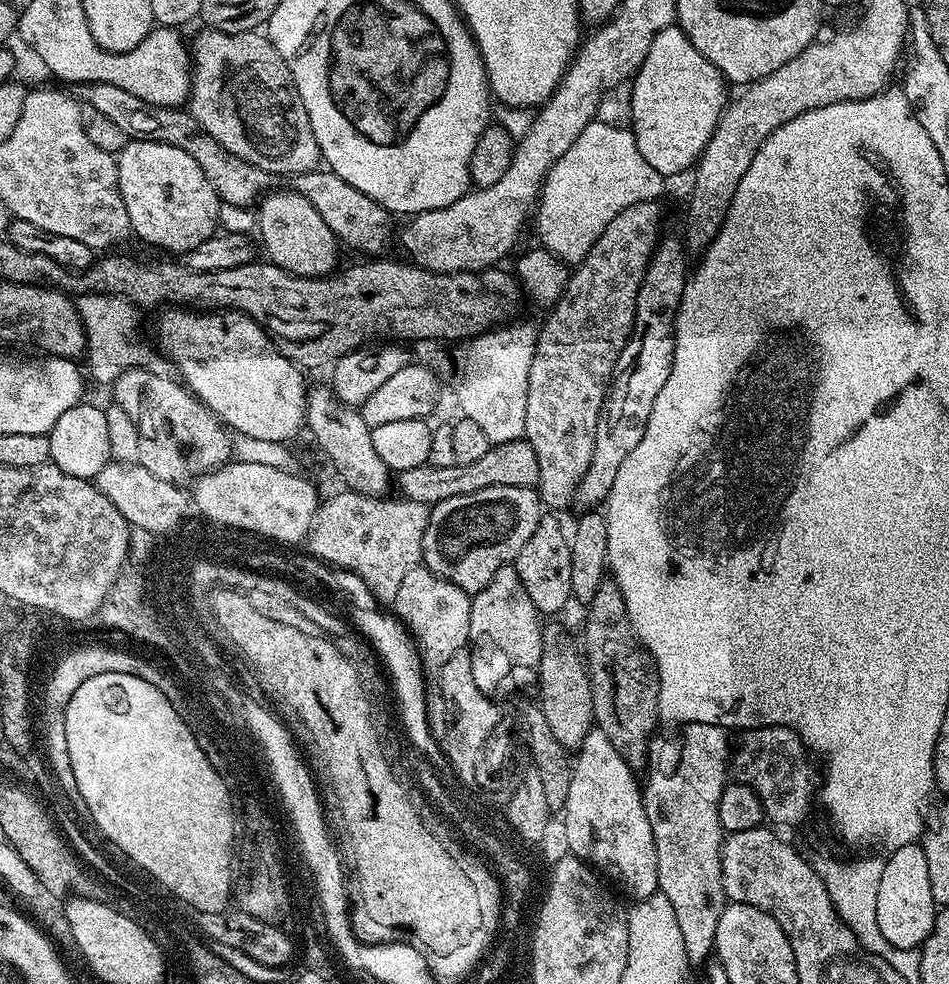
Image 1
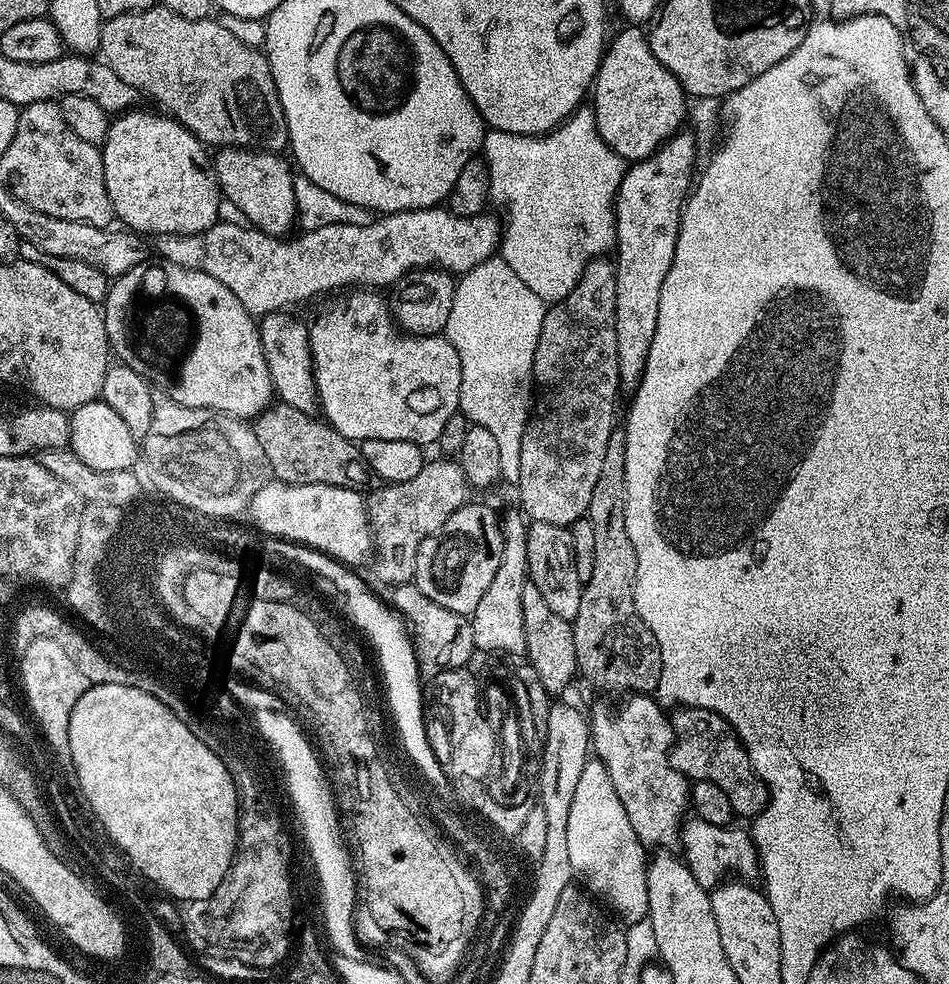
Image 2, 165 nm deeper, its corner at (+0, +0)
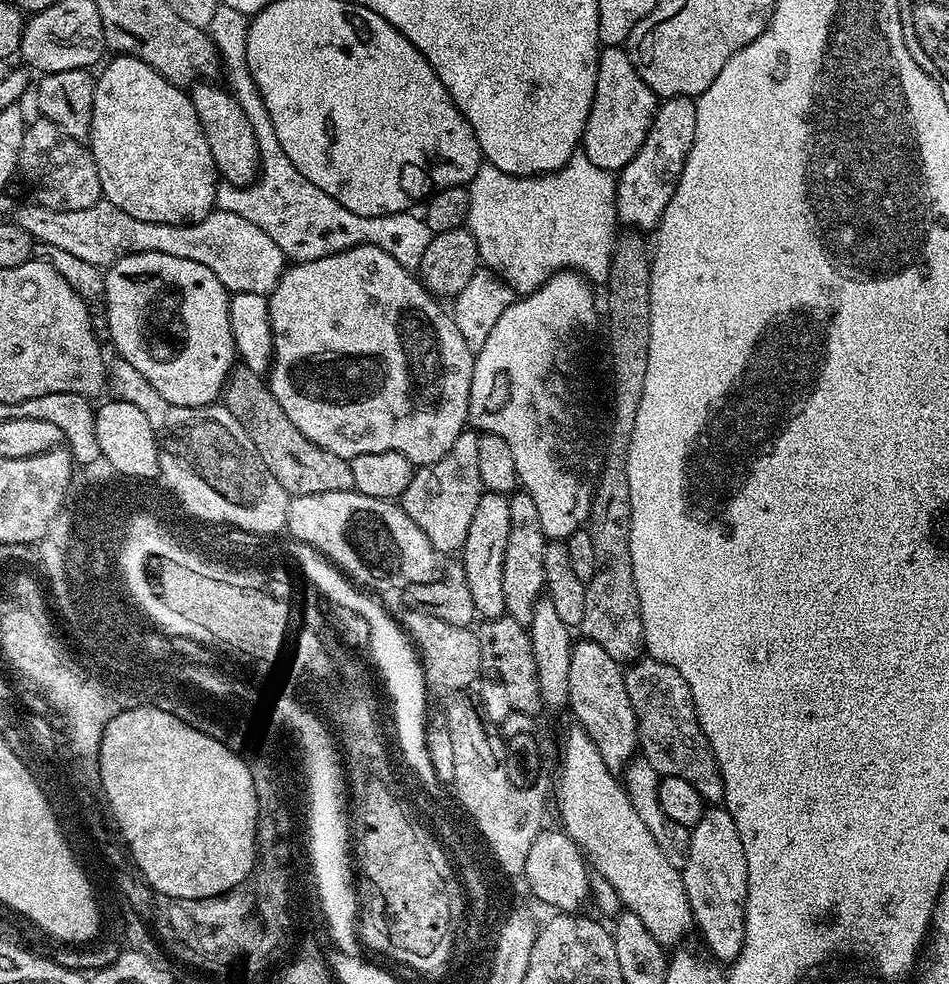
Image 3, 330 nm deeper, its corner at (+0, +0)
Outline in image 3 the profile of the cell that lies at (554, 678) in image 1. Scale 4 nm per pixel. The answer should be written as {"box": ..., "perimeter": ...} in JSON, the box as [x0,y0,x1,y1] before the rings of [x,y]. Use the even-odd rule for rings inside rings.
{"box":[502,490,549,625],"perimeter":[[[523,490],[508,496],[510,502],[510,538],[506,538],[506,562],[502,562],[502,598],[507,615],[513,616],[519,624],[528,625],[532,618],[534,602],[545,591],[542,554],[546,554],[549,541],[542,530],[542,518],[534,498]]]}

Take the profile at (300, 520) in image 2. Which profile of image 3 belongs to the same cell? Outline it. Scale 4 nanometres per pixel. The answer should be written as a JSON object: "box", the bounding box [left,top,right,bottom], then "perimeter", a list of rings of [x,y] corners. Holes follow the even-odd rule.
{"box":[286,491,438,592],"perimeter":[[[358,491],[335,492],[334,494],[306,494],[293,496],[288,502],[288,522],[286,532],[293,541],[309,544],[317,549],[340,571],[353,581],[388,592],[391,588],[407,589],[409,584],[428,584],[437,579],[436,559],[438,553],[431,542],[418,530],[416,523],[405,514],[404,509],[394,500],[370,498]]]}

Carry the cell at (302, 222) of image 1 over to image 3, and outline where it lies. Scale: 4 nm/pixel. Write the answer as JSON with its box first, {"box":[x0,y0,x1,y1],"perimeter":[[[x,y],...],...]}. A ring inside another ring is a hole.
{"box":[191,82,260,184],"perimeter":[[[197,82],[191,85],[192,105],[198,114],[198,122],[202,126],[202,134],[206,134],[206,146],[210,146],[210,154],[214,158],[219,179],[226,184],[250,184],[260,171],[260,155],[258,144],[254,138],[254,130],[242,106],[227,87],[220,88],[216,82]]]}

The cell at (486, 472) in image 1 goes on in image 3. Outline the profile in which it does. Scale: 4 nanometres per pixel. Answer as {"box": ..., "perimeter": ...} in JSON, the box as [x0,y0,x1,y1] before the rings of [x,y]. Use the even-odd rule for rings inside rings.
{"box":[222,363,354,497],"perimeter":[[[237,363],[233,367],[232,373],[228,375],[222,393],[222,403],[230,410],[230,414],[234,414],[234,418],[238,418],[238,422],[242,425],[242,430],[246,430],[250,442],[254,442],[254,450],[258,450],[262,462],[266,462],[266,470],[270,470],[270,474],[274,474],[278,486],[285,488],[289,497],[353,491],[354,474],[350,474],[349,461],[342,459],[338,454],[330,454],[330,450],[322,450],[322,446],[310,442],[310,438],[306,438],[306,434],[302,434],[302,430],[298,430],[298,426],[294,426],[294,422],[290,422],[290,418],[286,418],[286,410],[282,410],[282,406],[278,406],[278,398],[274,398],[271,387],[261,373],[250,370],[250,366]]]}

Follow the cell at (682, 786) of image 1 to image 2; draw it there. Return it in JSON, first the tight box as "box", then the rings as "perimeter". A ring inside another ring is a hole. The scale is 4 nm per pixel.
{"box":[590,694,690,849],"perimeter":[[[632,694],[621,700],[624,701],[617,708],[596,704],[590,711],[591,751],[595,759],[606,766],[606,774],[610,774],[610,782],[614,784],[614,791],[626,810],[626,818],[630,818],[634,834],[638,834],[640,841],[649,849],[675,849],[680,843],[680,825],[684,823],[690,808],[690,781],[681,772],[674,770],[668,761],[668,751],[672,749],[671,721],[665,709],[651,695]]]}

